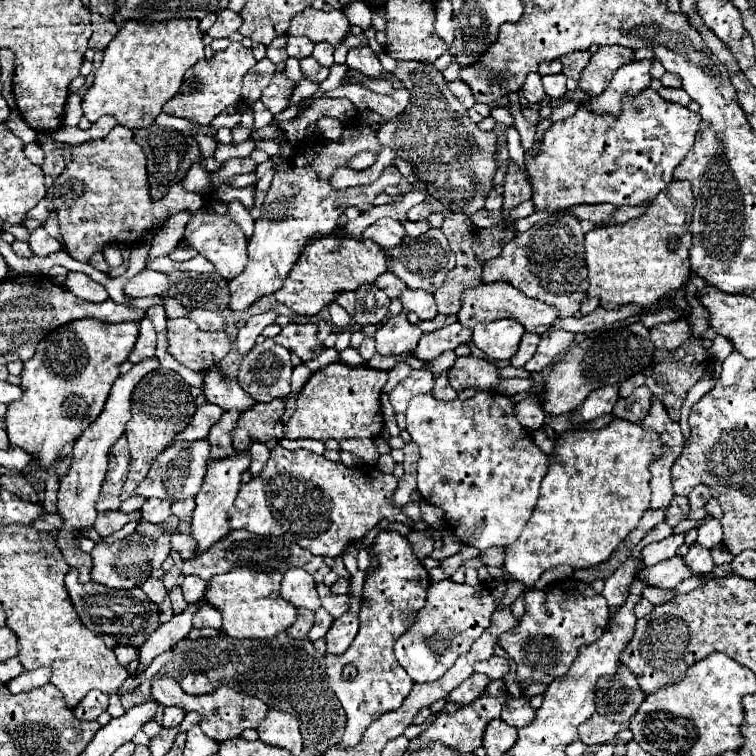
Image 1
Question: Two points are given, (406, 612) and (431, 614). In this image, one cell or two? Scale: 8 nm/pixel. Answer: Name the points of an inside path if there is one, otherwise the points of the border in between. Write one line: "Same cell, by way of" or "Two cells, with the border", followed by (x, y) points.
Two cells, with the border (398, 639), (403, 637), (403, 634), (408, 632), (409, 628), (415, 624), (417, 614), (421, 611), (421, 608), (425, 607), (427, 592), (430, 587)

